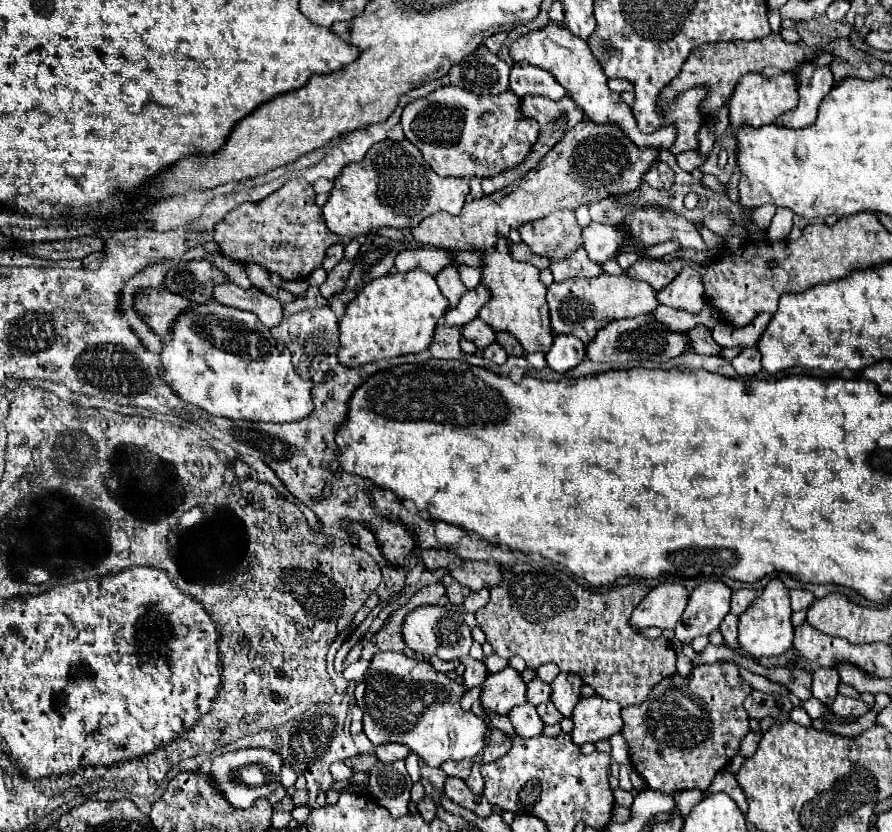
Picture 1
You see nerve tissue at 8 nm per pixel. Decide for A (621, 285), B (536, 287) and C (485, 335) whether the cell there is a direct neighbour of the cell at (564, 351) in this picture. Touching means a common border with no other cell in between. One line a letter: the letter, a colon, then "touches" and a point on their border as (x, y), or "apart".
A: touches (573, 336)
B: touches (551, 345)
C: apart

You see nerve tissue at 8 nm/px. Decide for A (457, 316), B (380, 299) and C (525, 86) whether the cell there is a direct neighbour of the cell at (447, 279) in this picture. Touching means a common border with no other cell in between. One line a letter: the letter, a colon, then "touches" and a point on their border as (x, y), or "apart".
A: touches (459, 300)
B: touches (441, 292)
C: apart

